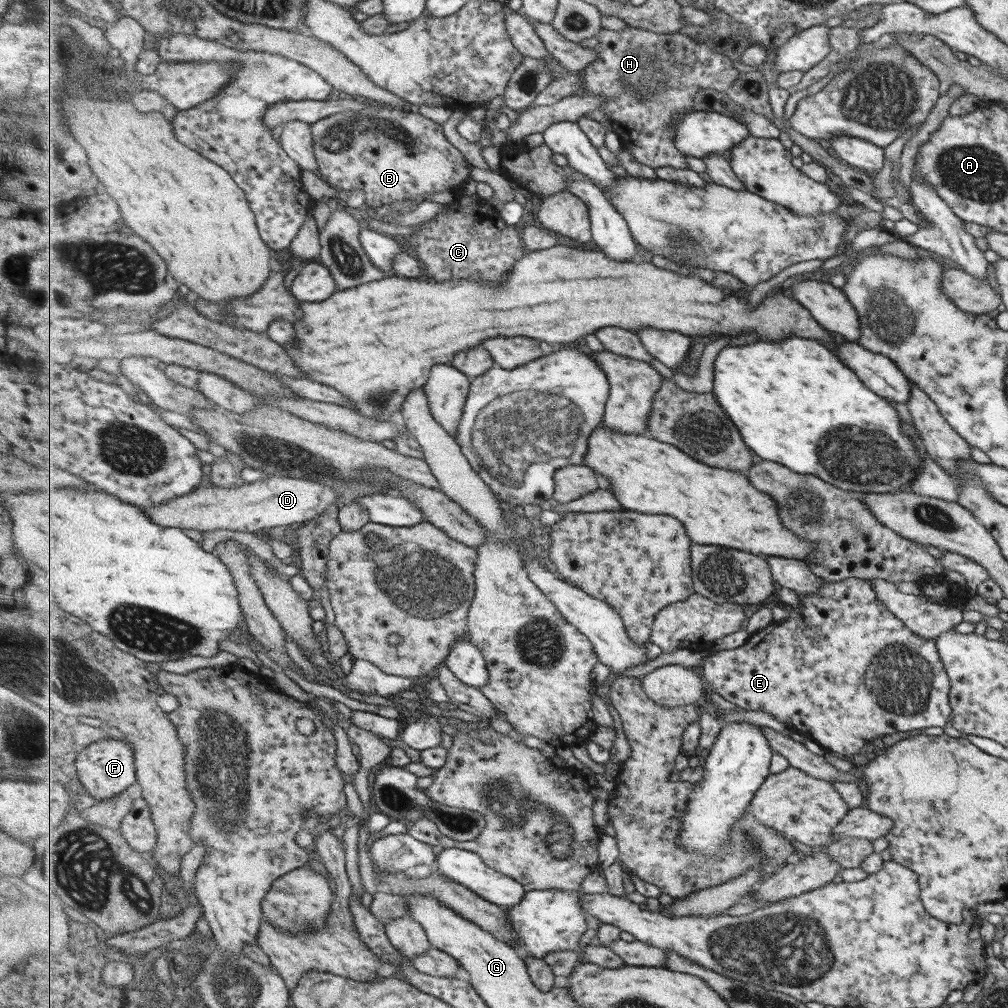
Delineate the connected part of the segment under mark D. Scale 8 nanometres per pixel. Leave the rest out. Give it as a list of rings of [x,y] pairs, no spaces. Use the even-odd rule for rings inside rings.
[[[267,477],[250,484],[235,488],[199,487],[190,494],[178,497],[157,506],[145,506],[143,510],[149,514],[155,524],[179,529],[194,529],[202,534],[207,531],[232,530],[255,533],[269,531],[282,526],[289,528],[291,524],[307,523],[317,519],[327,509],[339,501],[337,490],[325,486],[323,482],[305,480],[305,478]]]

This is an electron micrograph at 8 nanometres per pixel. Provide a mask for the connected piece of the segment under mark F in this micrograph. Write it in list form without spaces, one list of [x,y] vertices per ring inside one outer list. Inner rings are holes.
[[[108,738],[84,744],[68,777],[73,786],[87,790],[98,801],[113,798],[138,782],[134,748],[127,742]]]

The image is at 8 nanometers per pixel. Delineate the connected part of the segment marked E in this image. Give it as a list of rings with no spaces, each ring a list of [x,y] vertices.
[[[821,579],[821,588],[815,596],[800,596],[801,604],[798,607],[788,606],[789,616],[782,621],[771,622],[768,628],[756,631],[749,636],[747,642],[736,649],[719,651],[707,655],[702,663],[703,679],[708,689],[714,690],[725,700],[735,704],[745,712],[751,714],[756,711],[768,712],[783,722],[790,732],[796,732],[810,738],[822,747],[837,755],[847,756],[858,754],[870,740],[876,741],[884,735],[896,732],[915,732],[916,730],[937,726],[942,728],[950,720],[948,694],[950,684],[947,673],[939,658],[934,640],[924,639],[913,634],[905,625],[896,619],[875,597],[875,592],[869,581],[863,579],[843,579],[839,582],[830,582]]]

